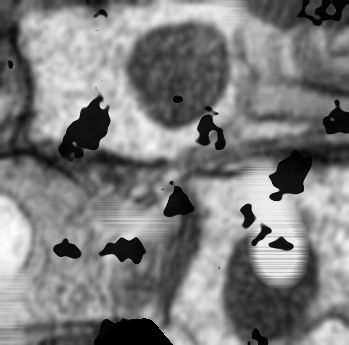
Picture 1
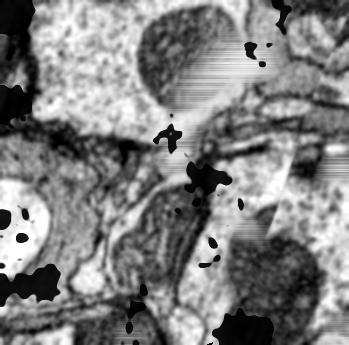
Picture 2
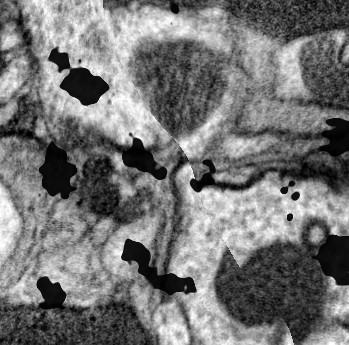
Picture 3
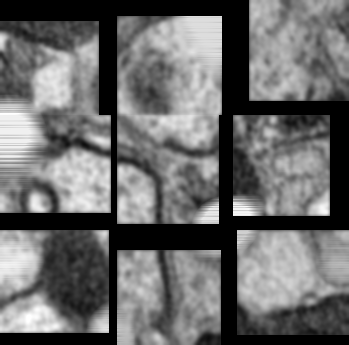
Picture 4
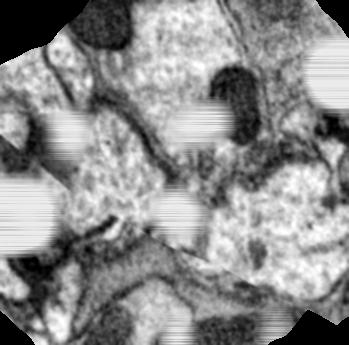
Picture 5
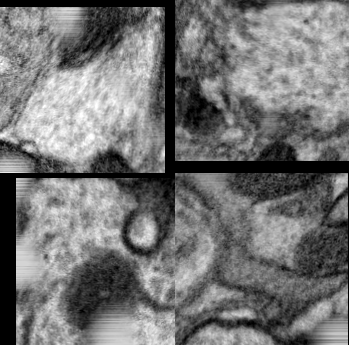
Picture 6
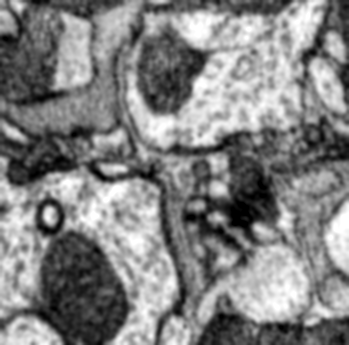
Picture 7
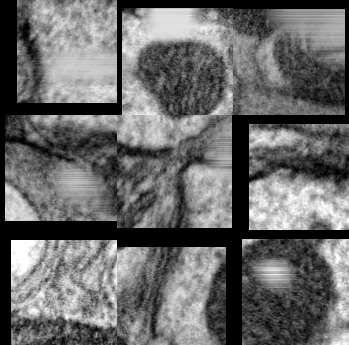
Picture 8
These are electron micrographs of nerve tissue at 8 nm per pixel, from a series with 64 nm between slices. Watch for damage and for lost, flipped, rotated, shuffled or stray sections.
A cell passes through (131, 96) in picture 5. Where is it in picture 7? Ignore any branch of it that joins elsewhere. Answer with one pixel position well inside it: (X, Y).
(274, 288)

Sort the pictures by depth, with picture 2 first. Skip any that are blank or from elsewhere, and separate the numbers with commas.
2, 1, 8, 3, 7, 4, 6, 5

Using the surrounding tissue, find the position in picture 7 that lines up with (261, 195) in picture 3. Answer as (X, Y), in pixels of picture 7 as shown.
(92, 186)

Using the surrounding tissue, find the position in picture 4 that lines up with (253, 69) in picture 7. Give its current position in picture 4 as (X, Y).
(269, 51)

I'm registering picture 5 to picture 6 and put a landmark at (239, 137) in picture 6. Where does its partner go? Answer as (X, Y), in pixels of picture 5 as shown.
(286, 123)

